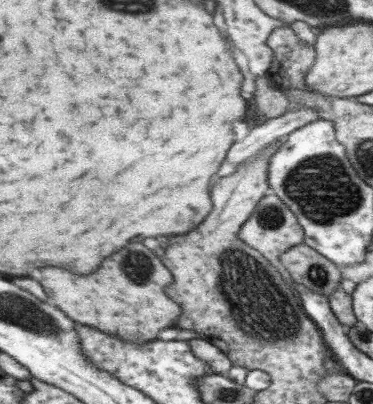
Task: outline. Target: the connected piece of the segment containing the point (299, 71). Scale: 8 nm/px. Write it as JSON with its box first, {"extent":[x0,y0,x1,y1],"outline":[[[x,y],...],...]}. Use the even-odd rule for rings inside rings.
{"extent":[265,26,318,92],"outline":[[[288,26],[275,27],[266,41],[273,54],[265,73],[270,85],[281,92],[289,88],[312,91],[307,87],[306,73],[318,55],[314,45],[299,41],[299,33]]]}

